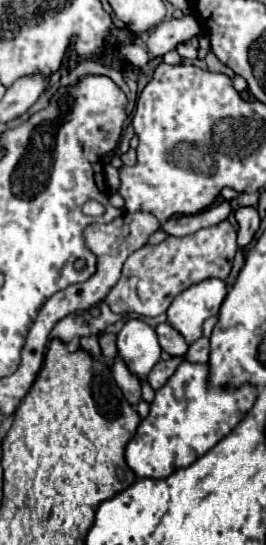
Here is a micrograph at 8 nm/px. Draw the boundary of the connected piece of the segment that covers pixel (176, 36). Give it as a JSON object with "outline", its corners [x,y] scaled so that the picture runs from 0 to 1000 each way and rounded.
{"outline":[[[692,29],[677,37],[662,33],[617,37],[564,59],[549,84],[564,103],[617,103],[624,95],[654,92],[669,81],[737,70],[752,59],[759,51],[729,29]]]}

